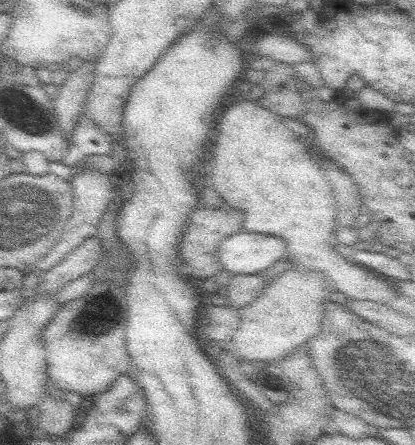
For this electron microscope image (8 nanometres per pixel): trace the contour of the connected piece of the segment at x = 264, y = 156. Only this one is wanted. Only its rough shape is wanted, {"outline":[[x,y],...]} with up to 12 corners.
{"outline":[[255,99],[219,121],[211,178],[245,231],[348,298],[393,282],[335,254],[332,184]]}

